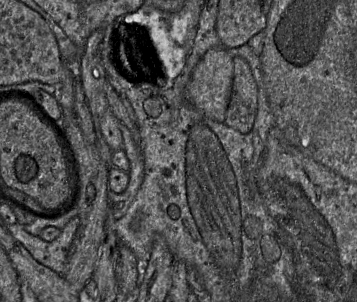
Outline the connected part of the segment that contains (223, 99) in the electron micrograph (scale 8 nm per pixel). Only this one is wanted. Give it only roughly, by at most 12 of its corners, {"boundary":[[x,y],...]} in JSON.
{"boundary":[[227,49],[207,51],[187,100],[224,121],[234,64]]}

